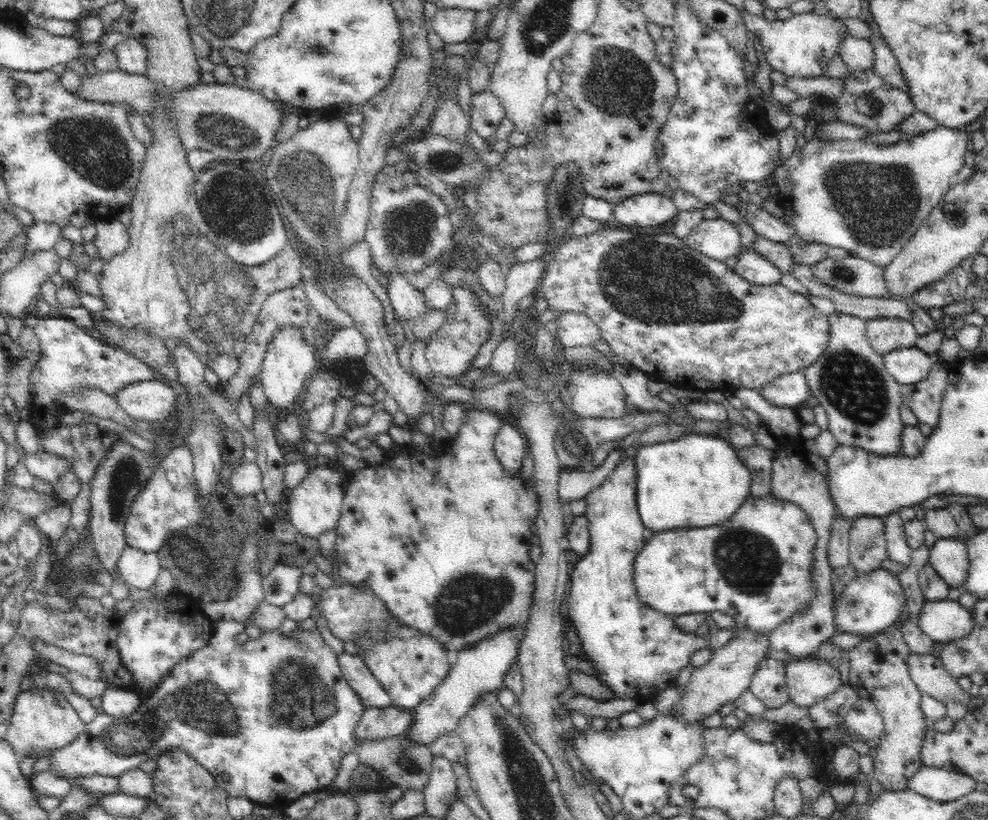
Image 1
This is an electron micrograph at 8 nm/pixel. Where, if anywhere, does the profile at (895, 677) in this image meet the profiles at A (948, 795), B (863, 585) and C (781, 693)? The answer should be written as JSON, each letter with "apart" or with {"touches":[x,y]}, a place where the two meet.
{"A":{"touches":[913,776]},"B":{"touches":[884,629]},"C":"apart"}

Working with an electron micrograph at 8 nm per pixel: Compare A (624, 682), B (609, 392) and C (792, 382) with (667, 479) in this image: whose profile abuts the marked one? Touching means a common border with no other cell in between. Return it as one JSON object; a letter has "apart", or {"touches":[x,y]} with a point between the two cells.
{"A":{"touches":[635,495]},"B":"apart","C":"apart"}

